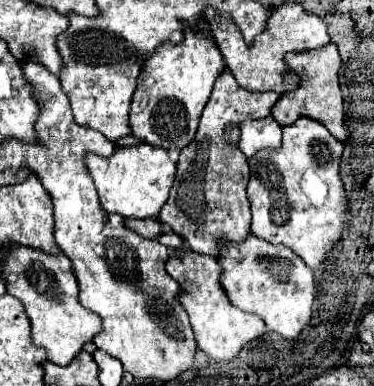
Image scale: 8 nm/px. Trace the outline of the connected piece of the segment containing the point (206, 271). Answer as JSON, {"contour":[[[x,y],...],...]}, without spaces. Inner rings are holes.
{"contour":[[[181,249],[181,251],[183,251],[181,257],[171,255],[171,261],[167,263],[167,273],[181,275],[183,293],[179,295],[179,301],[189,313],[189,319],[197,337],[197,345],[203,353],[207,353],[215,361],[233,361],[247,341],[259,339],[267,333],[265,321],[253,313],[245,313],[231,305],[225,291],[221,289],[223,271],[215,257],[205,257],[189,249]]]}

